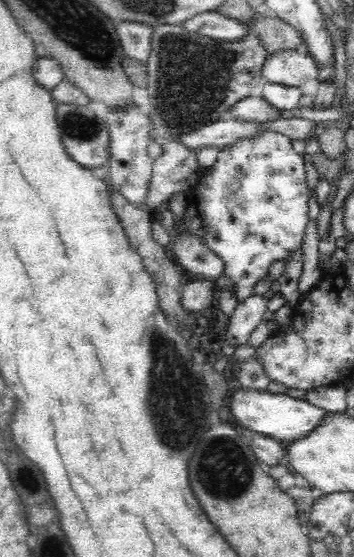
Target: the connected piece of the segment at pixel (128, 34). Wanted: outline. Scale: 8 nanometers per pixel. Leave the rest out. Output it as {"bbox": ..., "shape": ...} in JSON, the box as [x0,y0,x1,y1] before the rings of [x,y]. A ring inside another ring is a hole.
{"bbox":[117,21,152,63],"shape":[[[119,21],[117,35],[124,46],[126,57],[147,63],[150,53],[152,27],[146,23]]]}

